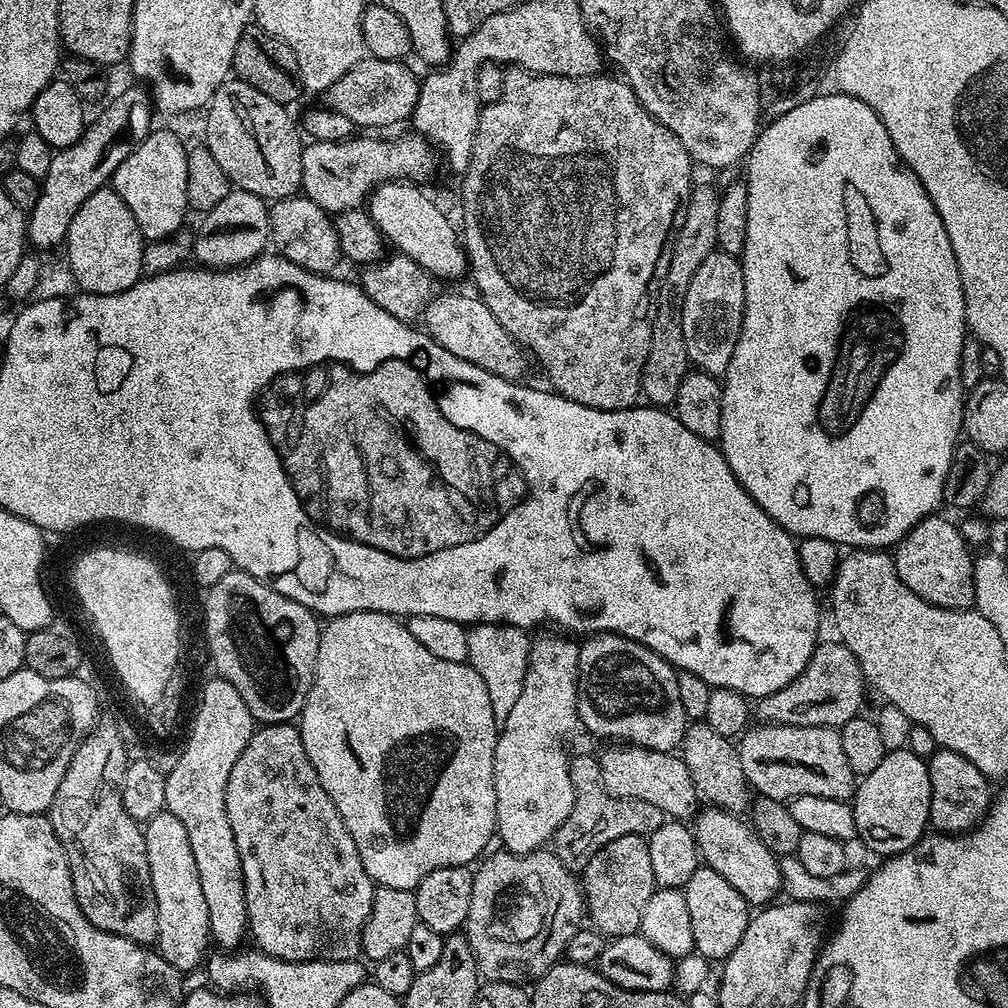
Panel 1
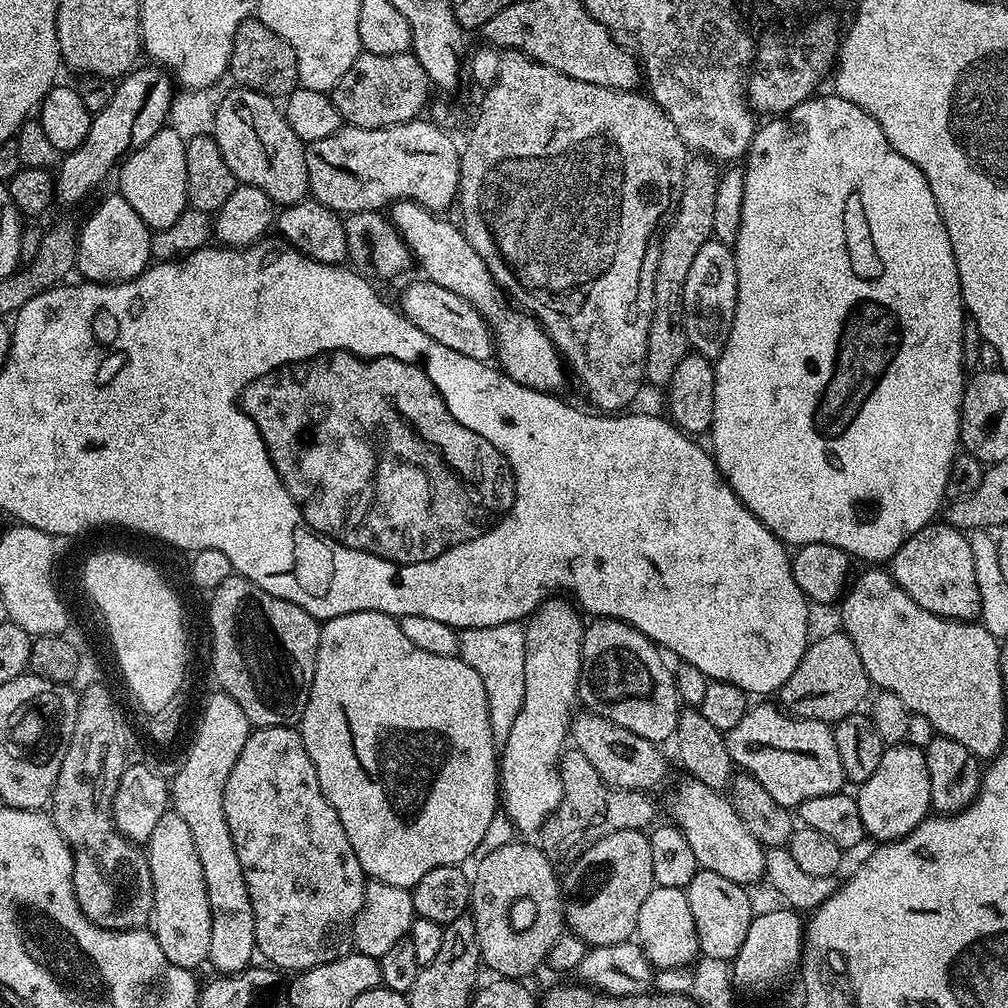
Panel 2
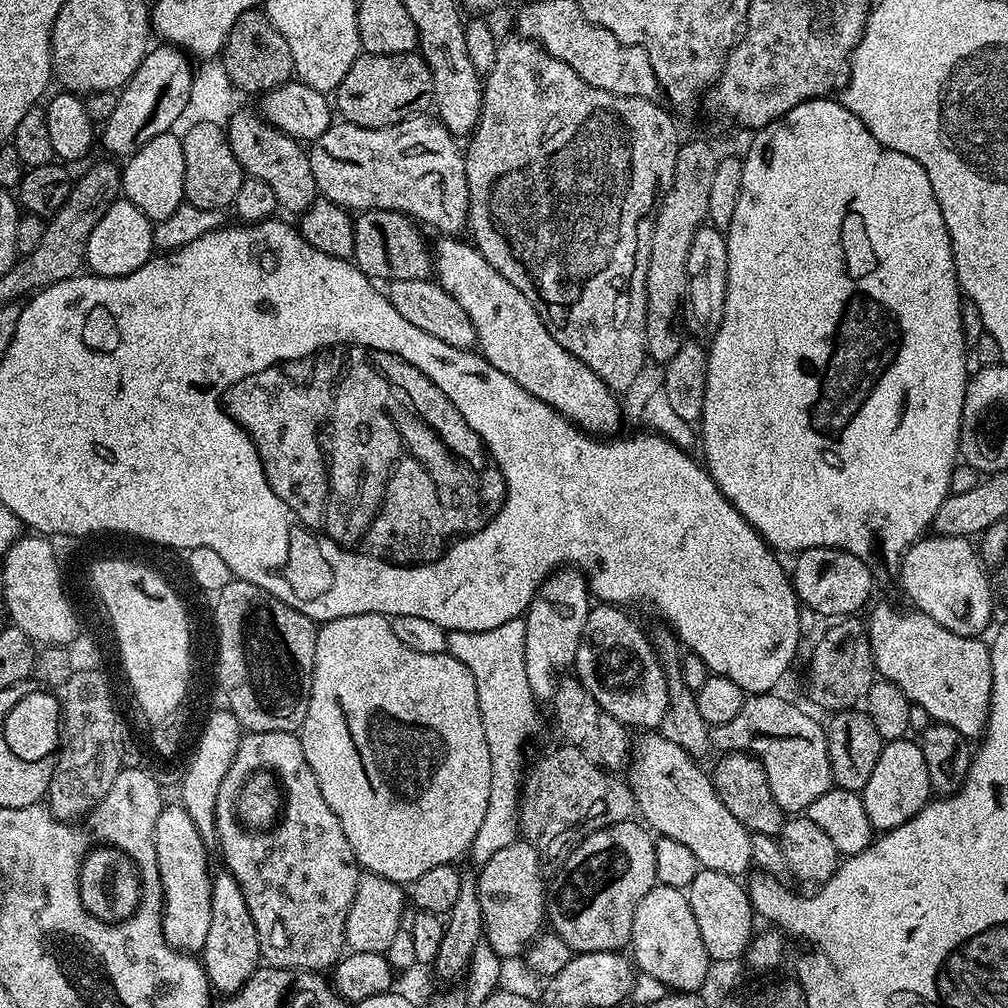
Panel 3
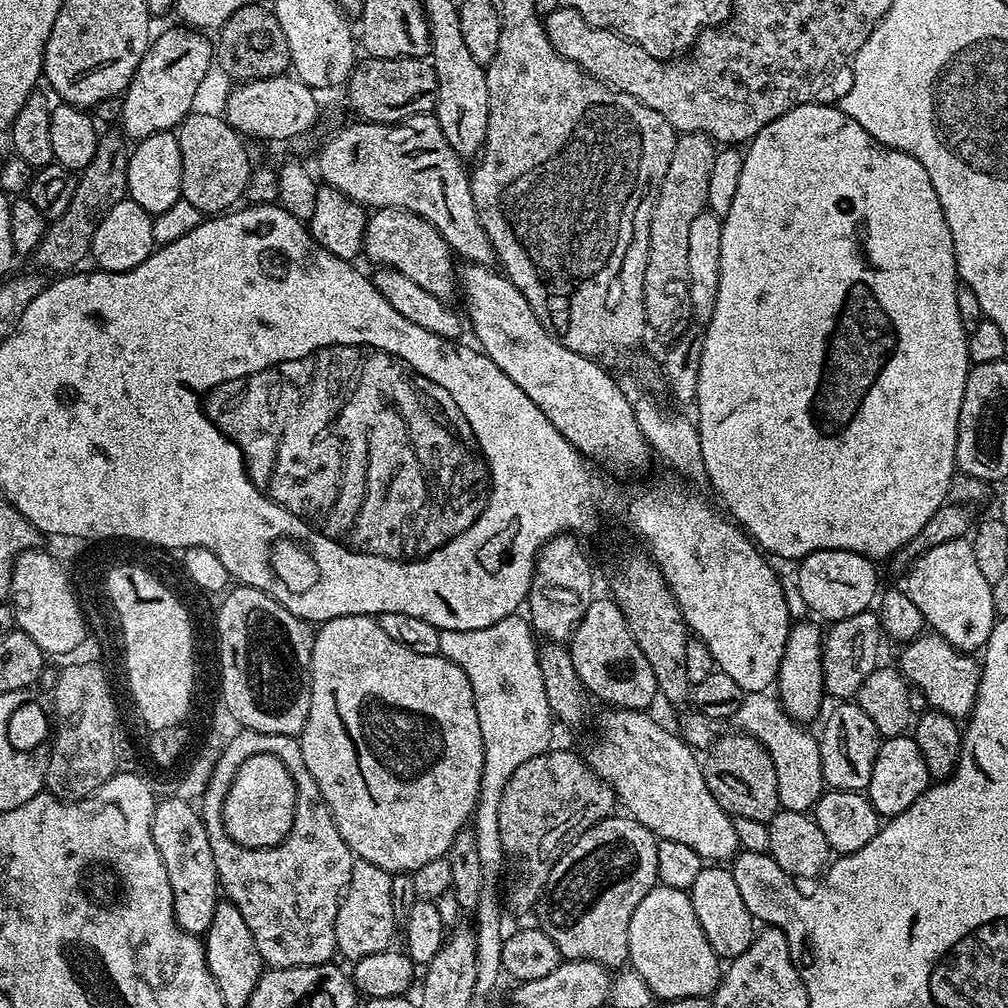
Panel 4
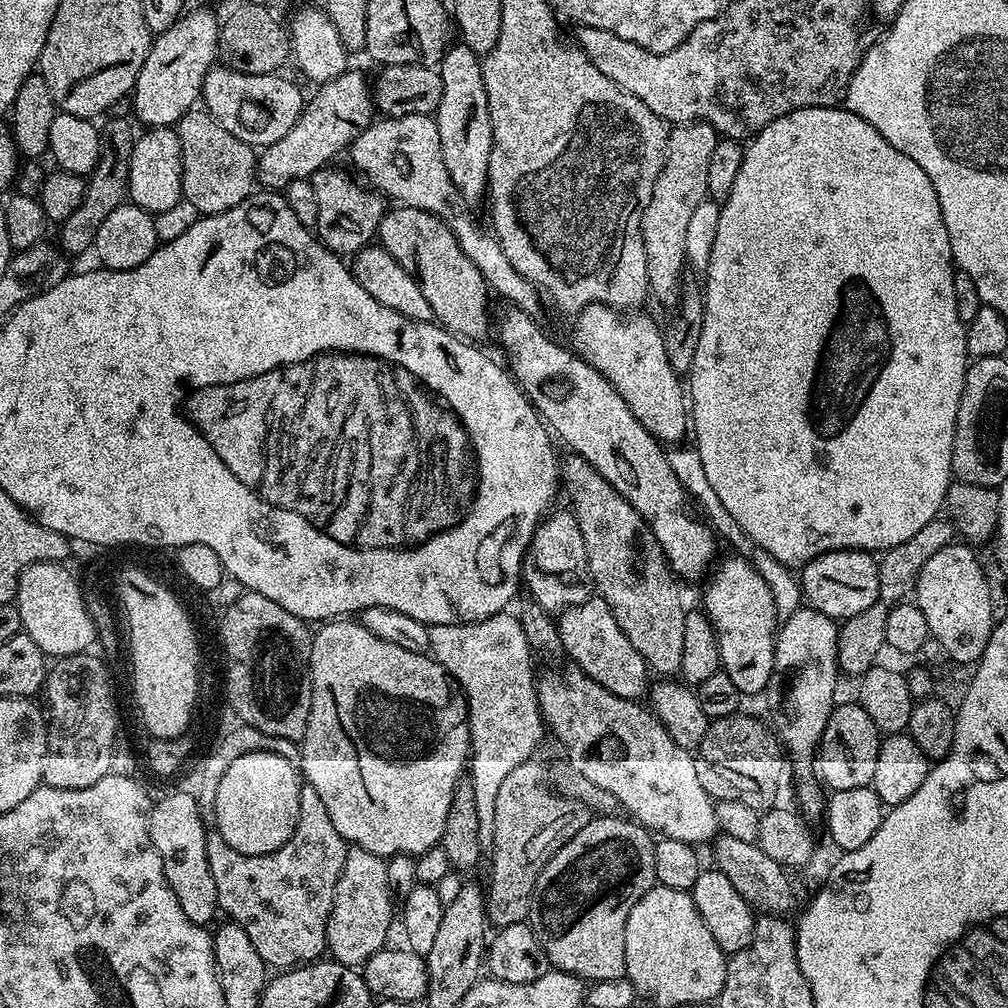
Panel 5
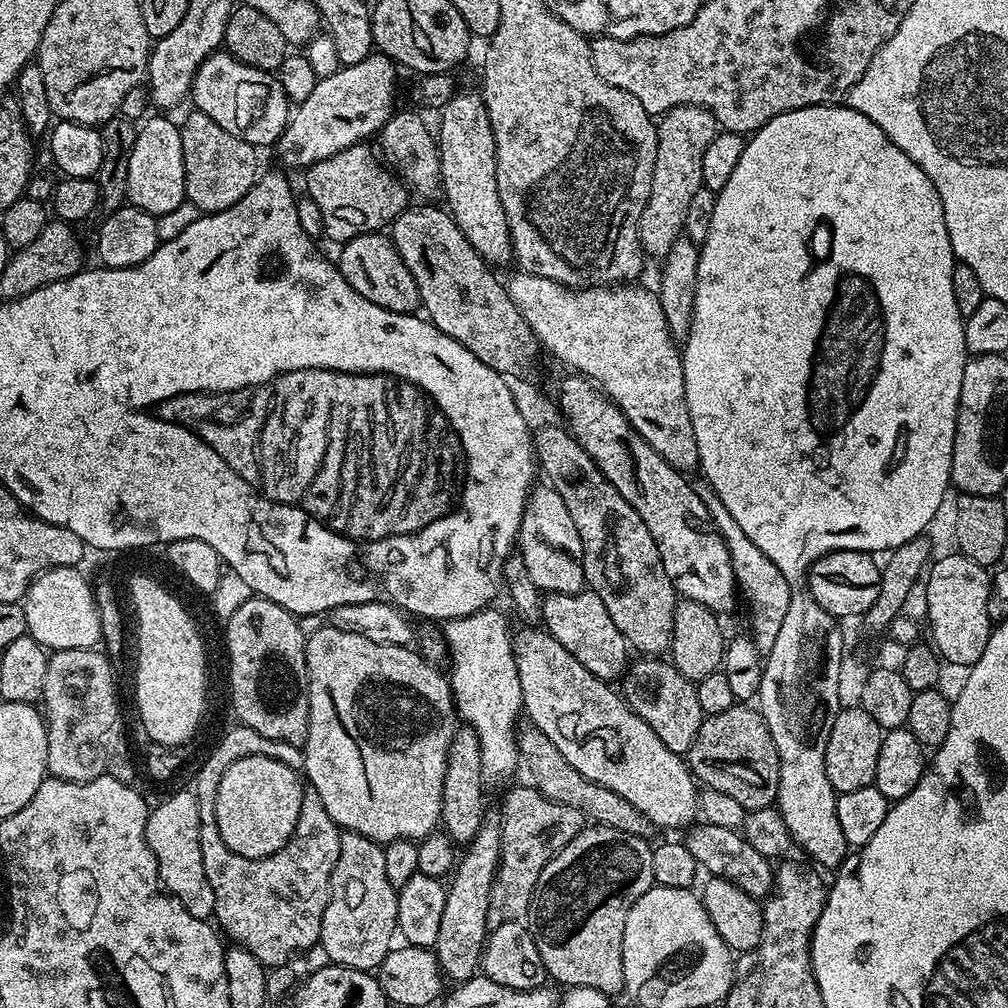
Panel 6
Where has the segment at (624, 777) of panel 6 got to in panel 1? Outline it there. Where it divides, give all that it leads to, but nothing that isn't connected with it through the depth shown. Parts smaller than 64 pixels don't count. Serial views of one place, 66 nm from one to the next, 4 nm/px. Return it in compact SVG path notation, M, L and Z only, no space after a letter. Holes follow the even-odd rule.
M708 806L698 811L694 817L694 831L700 847L700 858L707 867L722 874L722 878L726 878L726 882L730 882L730 886L734 886L734 890L738 890L749 905L764 906L775 901L781 895L780 861L762 842L762 838L758 838L751 823L744 821L743 824L740 820L743 819L737 813L725 812L723 808L715 806Z

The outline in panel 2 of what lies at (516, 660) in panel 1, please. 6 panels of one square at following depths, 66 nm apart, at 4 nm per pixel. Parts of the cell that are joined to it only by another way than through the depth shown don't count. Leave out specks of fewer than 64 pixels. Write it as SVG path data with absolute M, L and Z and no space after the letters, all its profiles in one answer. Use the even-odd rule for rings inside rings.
M500 623L494 627L466 628L459 633L459 656L478 671L486 689L491 732L497 741L509 736L514 718L525 697L525 632L521 623Z

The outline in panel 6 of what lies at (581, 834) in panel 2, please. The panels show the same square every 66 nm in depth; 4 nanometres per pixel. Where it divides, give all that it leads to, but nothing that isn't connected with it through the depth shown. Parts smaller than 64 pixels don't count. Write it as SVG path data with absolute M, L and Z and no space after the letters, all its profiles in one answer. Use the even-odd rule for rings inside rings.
M513 787L500 804L500 866L492 883L489 929L527 917L538 874L542 874L546 862L554 859L586 827L585 814L574 806L548 800L538 789Z

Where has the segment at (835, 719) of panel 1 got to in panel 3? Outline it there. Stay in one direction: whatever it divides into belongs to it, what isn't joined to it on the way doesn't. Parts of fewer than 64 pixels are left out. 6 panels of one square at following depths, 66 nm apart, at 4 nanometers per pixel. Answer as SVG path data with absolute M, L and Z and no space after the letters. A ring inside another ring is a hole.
M836 622L820 636L808 660L808 696L828 714L852 710L867 697L870 686L877 679L876 663L870 650L868 630L863 623Z

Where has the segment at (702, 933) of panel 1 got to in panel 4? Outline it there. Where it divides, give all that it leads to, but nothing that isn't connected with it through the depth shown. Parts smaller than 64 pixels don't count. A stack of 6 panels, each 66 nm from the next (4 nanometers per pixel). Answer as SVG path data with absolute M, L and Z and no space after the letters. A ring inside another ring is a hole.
M706 866L700 871L698 878L694 878L690 895L698 926L702 926L706 942L710 942L714 954L721 961L731 962L734 957L748 949L754 935L754 921L750 910L746 910L746 902L742 902L742 893L738 891L738 885L734 883L727 867Z

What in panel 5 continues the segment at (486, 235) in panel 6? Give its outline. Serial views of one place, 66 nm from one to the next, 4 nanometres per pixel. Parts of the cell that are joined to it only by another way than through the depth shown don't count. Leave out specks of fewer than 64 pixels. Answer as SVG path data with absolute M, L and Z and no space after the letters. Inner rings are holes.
M456 42L440 59L438 71L442 78L442 102L438 102L434 119L438 126L438 138L442 142L442 160L465 201L473 202L488 190L490 150L492 149L492 123L484 85L484 65L481 57Z

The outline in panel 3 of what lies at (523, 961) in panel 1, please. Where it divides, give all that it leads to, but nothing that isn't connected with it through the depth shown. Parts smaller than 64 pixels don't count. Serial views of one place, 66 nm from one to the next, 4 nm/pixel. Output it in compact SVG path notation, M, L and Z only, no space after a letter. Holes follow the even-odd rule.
M524 838L503 846L476 876L478 902L482 902L483 939L501 958L523 957L546 924L546 888L540 873L540 856Z

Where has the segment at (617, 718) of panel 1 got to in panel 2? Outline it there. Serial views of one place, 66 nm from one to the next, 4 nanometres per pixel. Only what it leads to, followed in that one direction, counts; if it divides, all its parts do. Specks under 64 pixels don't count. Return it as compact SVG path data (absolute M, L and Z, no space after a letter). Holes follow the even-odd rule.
M593 619L584 629L582 658L580 659L579 699L587 711L630 730L647 740L671 741L676 734L676 723L682 711L680 695L676 692L673 669L663 660L661 649L646 634L621 620Z

